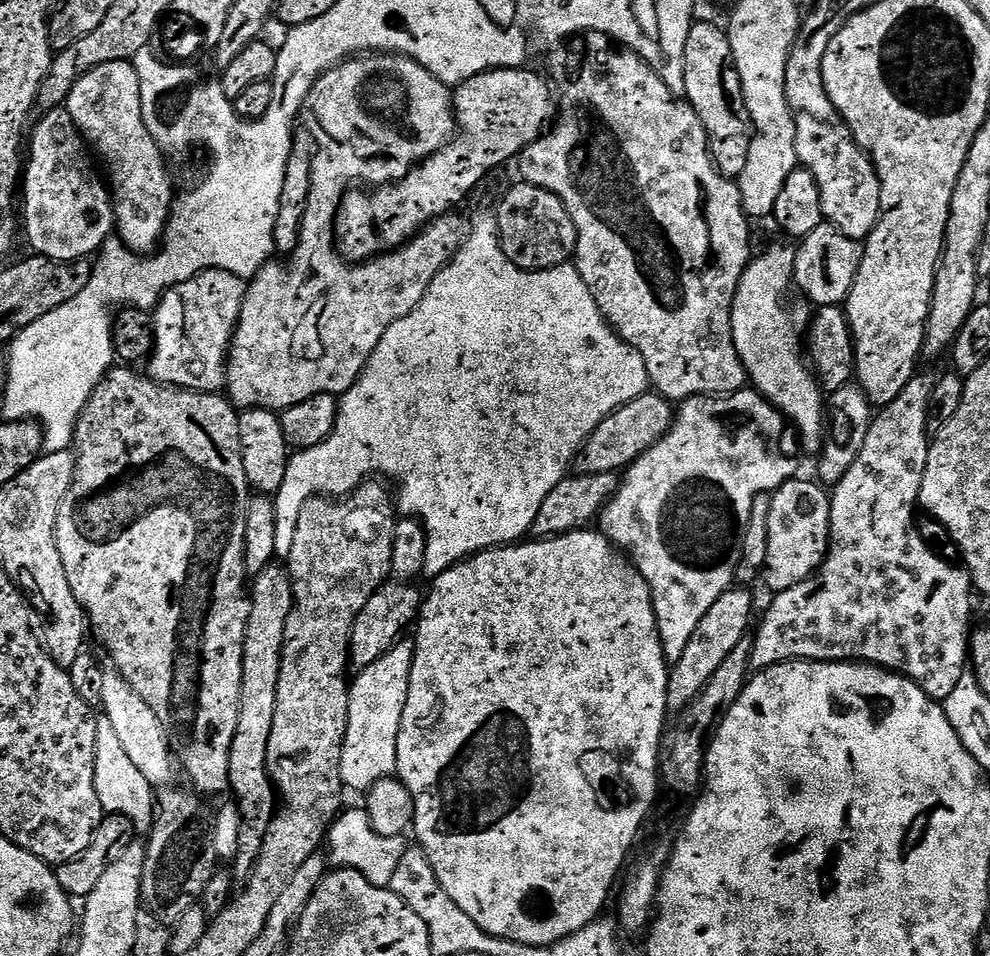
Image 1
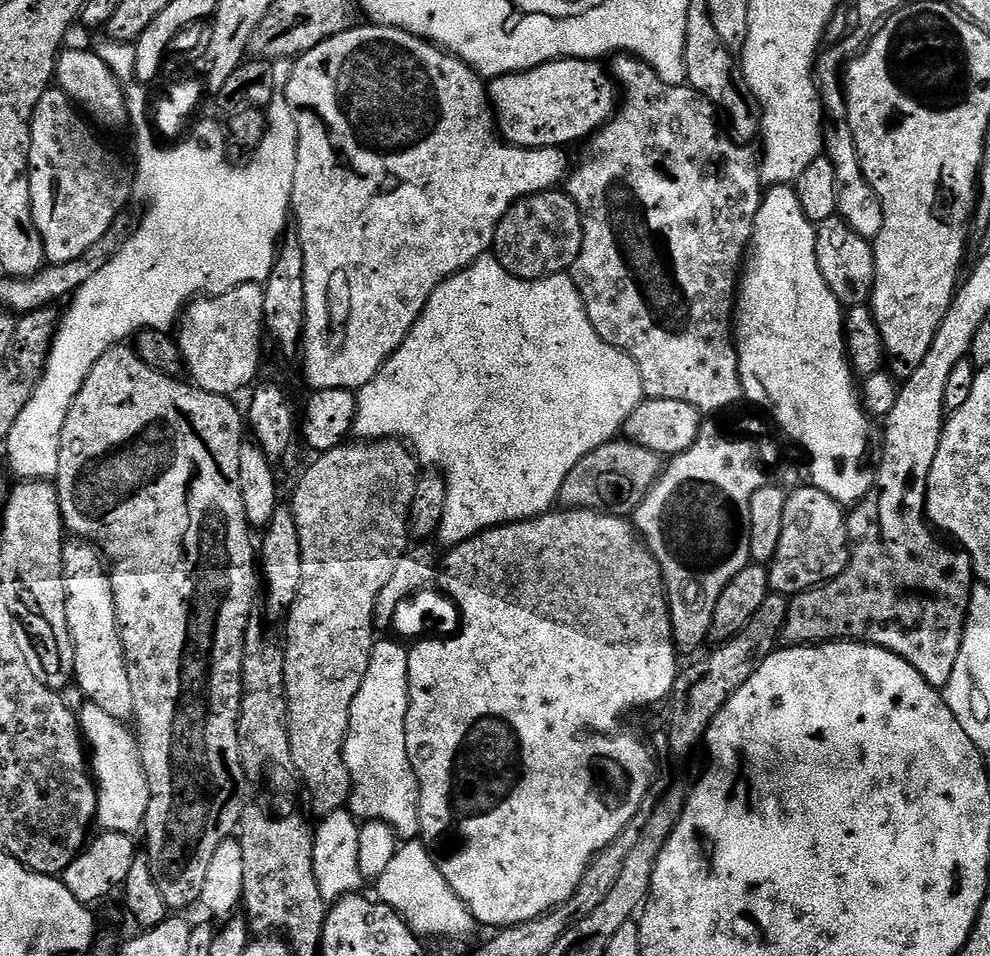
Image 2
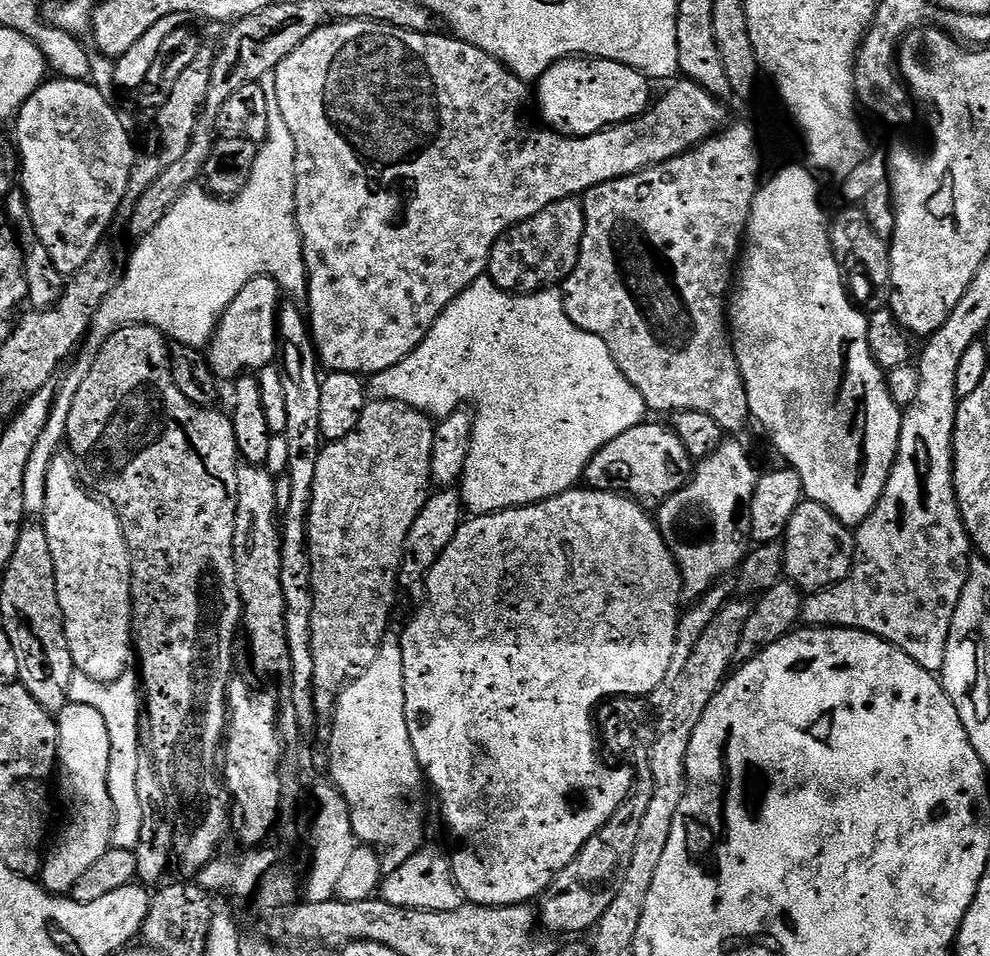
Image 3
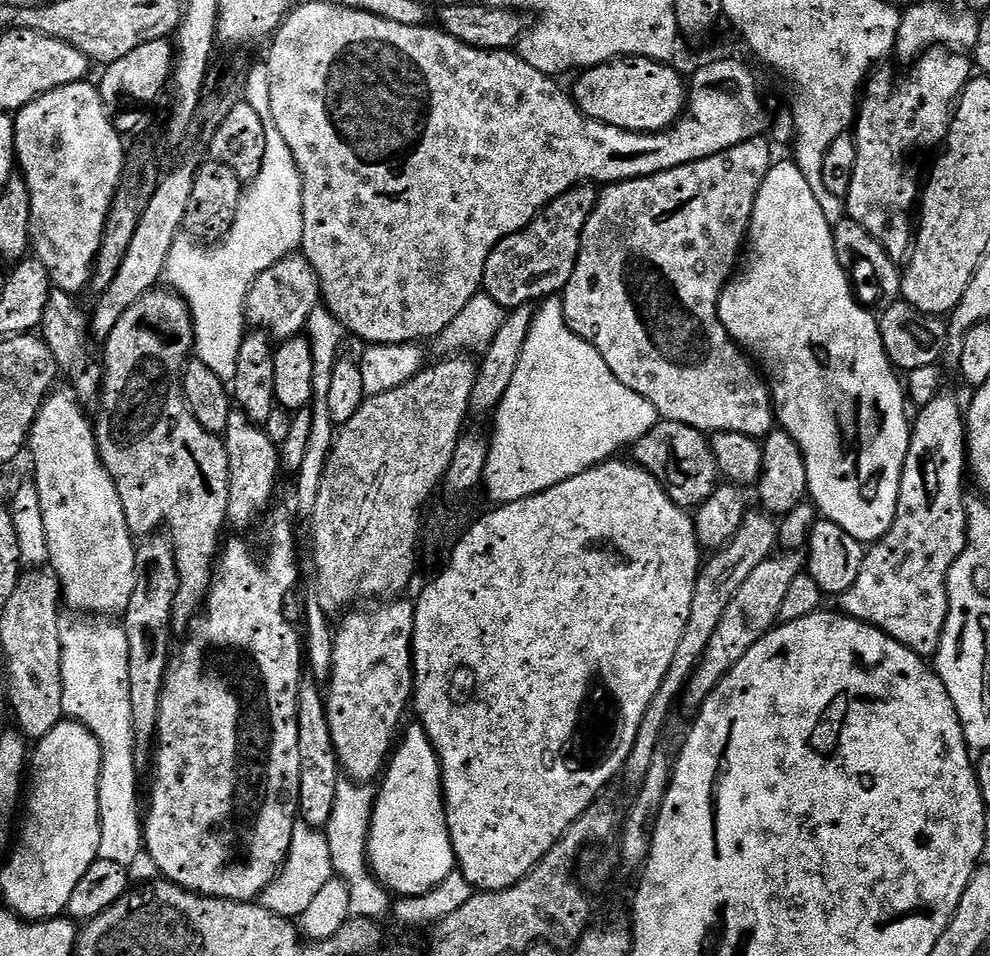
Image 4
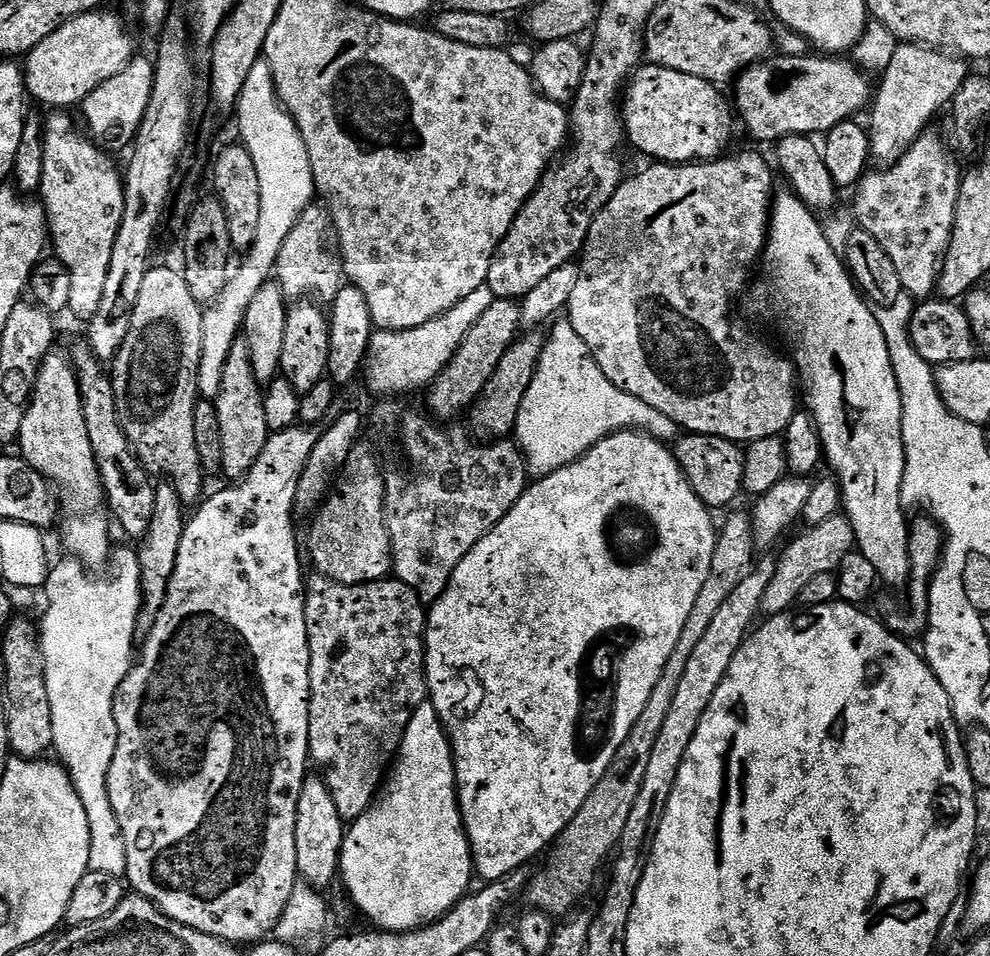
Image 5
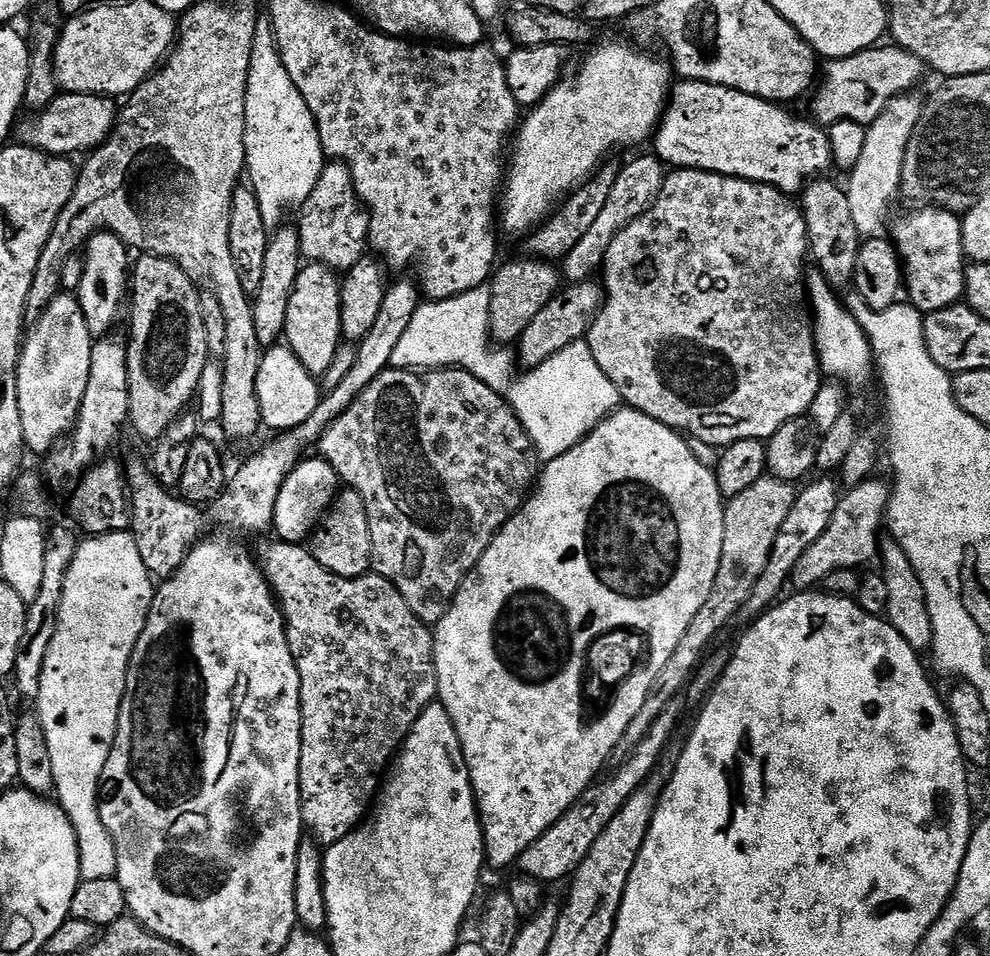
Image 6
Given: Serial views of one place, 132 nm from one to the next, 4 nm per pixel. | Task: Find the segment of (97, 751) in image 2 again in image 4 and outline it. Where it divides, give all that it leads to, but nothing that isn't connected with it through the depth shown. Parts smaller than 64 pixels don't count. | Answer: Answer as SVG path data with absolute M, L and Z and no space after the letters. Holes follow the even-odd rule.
M76 618L60 633L62 638L62 706L65 717L85 724L98 738L104 755L100 771L100 829L102 842L99 859L132 866L145 851L142 800L136 797L136 747L138 741L132 730L130 706L130 642L119 623L104 618Z

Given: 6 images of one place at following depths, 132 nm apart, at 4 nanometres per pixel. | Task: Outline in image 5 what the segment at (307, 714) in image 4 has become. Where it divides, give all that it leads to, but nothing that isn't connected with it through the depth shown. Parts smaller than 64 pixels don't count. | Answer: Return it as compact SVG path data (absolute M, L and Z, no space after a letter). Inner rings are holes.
M309 774L304 778L302 794L298 798L298 818L294 830L294 854L296 871L303 883L317 890L325 890L337 879L340 871L340 851L344 845L346 822L334 806L334 794L330 794L323 775Z

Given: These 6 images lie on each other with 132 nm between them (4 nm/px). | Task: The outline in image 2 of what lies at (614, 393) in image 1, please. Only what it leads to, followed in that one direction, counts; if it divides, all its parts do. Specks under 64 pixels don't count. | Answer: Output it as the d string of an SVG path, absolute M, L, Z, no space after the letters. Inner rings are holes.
M485 254L479 256L466 270L442 281L438 290L430 294L430 302L426 302L418 322L414 322L402 346L394 350L394 354L384 363L382 370L378 370L378 374L374 374L374 378L366 382L366 386L358 389L354 432L364 442L393 438L407 442L421 465L439 471L446 482L448 497L438 540L448 544L447 546L455 546L490 528L500 528L503 524L518 524L522 520L534 520L546 512L553 511L554 505L560 499L566 474L570 474L570 470L574 470L574 466L578 466L578 462L582 462L586 454L617 439L630 414L634 414L634 410L643 399L644 387L642 374L638 374L638 366L625 352L607 344L598 334L598 330L594 330L586 314L582 294L571 275L547 276L541 280L519 280L499 264L495 255Z

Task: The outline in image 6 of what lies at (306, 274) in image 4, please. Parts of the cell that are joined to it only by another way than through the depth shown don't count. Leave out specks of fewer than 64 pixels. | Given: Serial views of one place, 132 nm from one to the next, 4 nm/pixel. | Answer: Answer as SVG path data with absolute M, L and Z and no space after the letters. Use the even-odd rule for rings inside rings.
M339 162L325 163L322 178L318 178L318 184L314 190L310 190L310 198L300 205L298 215L300 254L305 261L325 264L343 274L350 266L365 259L370 248L368 210L356 197L356 187L346 165Z

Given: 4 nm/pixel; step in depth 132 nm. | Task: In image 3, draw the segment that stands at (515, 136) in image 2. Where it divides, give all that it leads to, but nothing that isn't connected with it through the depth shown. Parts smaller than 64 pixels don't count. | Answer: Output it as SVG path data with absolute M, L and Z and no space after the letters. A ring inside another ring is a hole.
M569 58L540 73L534 84L534 104L540 107L540 116L545 120L541 121L551 131L559 132L561 136L589 136L603 132L605 128L615 128L617 124L629 123L648 111L654 100L651 86L649 77L644 73L617 60Z

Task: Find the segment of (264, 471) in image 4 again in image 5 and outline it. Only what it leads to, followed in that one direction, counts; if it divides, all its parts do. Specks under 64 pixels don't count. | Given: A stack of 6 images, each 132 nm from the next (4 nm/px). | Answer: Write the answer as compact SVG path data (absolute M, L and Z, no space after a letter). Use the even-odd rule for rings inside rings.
M237 338L234 346L230 346L230 354L226 354L226 366L222 366L222 386L218 386L214 403L218 410L218 427L222 430L222 473L225 477L229 476L229 481L235 482L248 473L254 462L258 462L258 454L262 454L270 435L264 392L254 378L254 370L250 367L250 349L242 338Z

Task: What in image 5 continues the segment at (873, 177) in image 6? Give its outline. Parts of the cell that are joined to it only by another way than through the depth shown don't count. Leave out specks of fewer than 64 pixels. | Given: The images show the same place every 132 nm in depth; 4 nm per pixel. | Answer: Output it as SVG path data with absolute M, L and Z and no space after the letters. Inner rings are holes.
M897 43L890 66L879 77L870 105L872 112L871 159L881 165L894 163L929 127L932 116L951 105L958 90L968 81L969 61L956 54L945 54L923 44Z

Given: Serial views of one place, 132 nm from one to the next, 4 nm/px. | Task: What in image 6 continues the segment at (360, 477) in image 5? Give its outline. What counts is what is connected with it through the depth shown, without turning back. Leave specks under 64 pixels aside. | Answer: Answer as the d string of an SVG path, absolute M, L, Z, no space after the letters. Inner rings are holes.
M344 490L332 501L332 505L324 512L324 517L317 524L310 537L310 551L312 557L326 570L338 574L342 578L354 578L363 576L372 568L372 543L370 542L370 528L368 526L368 515L364 499L358 493Z

